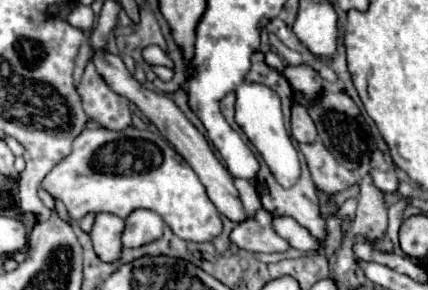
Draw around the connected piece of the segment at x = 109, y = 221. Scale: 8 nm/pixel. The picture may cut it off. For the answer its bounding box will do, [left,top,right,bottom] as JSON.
[92,213,124,263]

